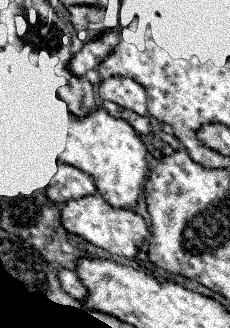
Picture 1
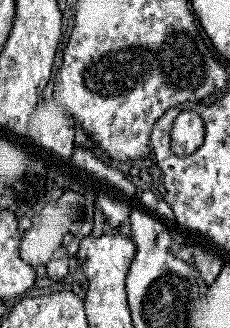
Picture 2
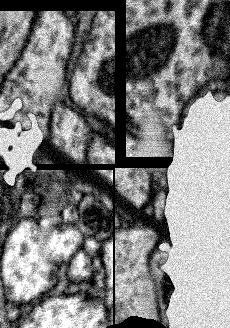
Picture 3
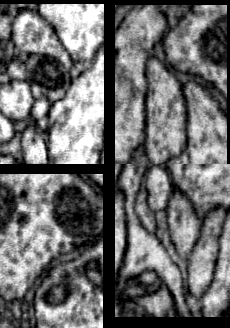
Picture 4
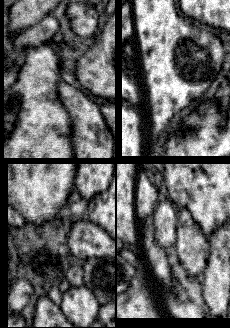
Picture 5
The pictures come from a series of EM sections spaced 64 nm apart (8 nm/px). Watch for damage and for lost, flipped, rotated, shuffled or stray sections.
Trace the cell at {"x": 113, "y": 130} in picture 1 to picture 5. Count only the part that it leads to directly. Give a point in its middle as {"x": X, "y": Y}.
{"x": 121, "y": 200}

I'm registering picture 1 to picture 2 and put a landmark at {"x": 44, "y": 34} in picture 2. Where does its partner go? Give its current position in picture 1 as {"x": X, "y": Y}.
{"x": 185, "y": 308}

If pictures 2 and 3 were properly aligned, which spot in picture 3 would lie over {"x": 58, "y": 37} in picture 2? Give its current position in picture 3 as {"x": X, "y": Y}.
{"x": 74, "y": 43}

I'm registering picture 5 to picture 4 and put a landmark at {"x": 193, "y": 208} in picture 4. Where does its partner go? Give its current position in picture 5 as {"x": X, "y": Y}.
{"x": 201, "y": 239}

